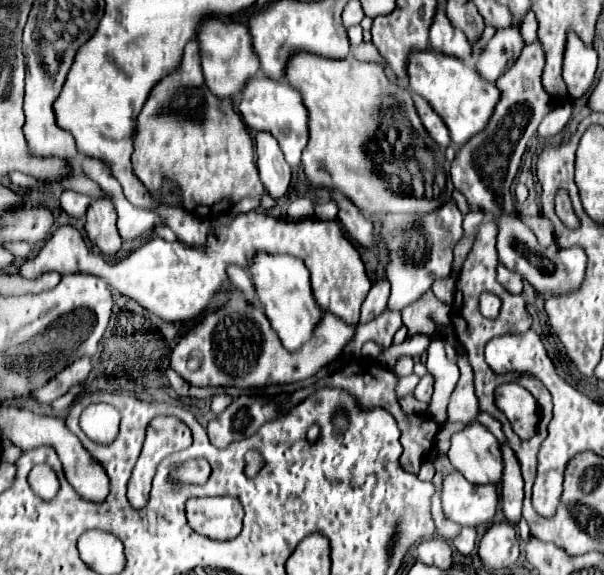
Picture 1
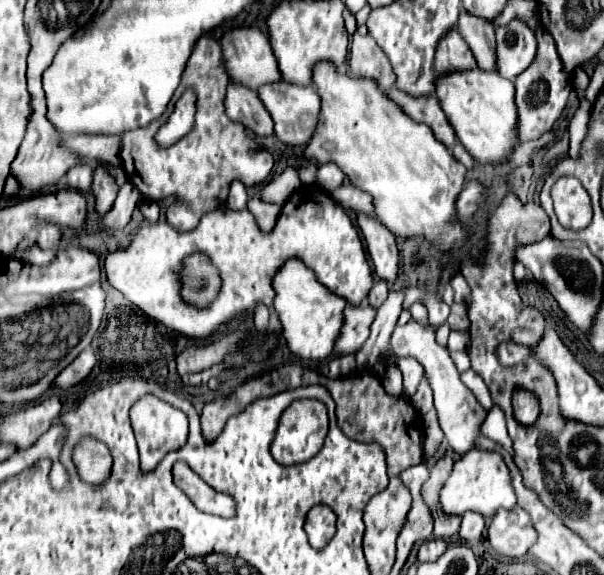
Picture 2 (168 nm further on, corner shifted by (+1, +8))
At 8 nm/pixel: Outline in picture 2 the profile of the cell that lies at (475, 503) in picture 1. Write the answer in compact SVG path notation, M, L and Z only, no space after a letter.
M469 450L461 454L455 460L453 472L441 490L441 506L449 514L461 516L467 510L473 510L473 512L483 514L485 518L491 518L499 508L507 508L507 510L513 508L515 490L511 486L509 468L505 460L501 458L501 454L489 452L489 450Z

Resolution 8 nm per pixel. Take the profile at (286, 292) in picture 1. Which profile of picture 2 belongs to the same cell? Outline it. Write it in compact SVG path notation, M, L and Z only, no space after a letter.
M287 260L279 274L273 278L275 288L275 312L283 324L283 336L287 340L289 350L303 358L313 362L323 362L333 356L335 340L341 334L343 328L343 310L347 306L347 300L327 290L321 282L317 282L315 274L305 268L299 260Z

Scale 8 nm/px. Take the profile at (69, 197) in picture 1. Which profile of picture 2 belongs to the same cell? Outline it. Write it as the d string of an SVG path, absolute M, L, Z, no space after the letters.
M77 164L67 172L67 182L71 188L79 192L89 192L91 190L91 178L93 178L93 168L87 164Z

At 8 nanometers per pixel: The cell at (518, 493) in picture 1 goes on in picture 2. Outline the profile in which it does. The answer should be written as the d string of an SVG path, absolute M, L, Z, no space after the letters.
M493 406L487 412L487 418L481 424L481 434L495 440L495 442L499 442L509 454L513 454L513 442L511 442L511 438L507 434L505 416L503 416L503 410L499 406Z

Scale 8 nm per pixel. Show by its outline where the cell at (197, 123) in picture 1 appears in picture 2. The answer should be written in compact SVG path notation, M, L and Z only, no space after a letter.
M207 34L199 38L199 42L195 44L171 104L189 86L197 90L195 125L179 144L167 150L155 146L153 136L159 130L159 126L165 122L163 116L145 128L125 132L123 150L121 150L121 160L123 160L123 170L127 174L127 180L141 194L149 198L177 200L175 206L169 206L165 214L167 214L167 222L179 232L193 230L203 214L221 208L227 200L231 180L241 180L245 186L257 186L269 176L273 168L273 156L269 152L259 150L255 138L251 134L245 136L245 126L239 122L231 122L223 110L227 72L223 64L221 44Z

